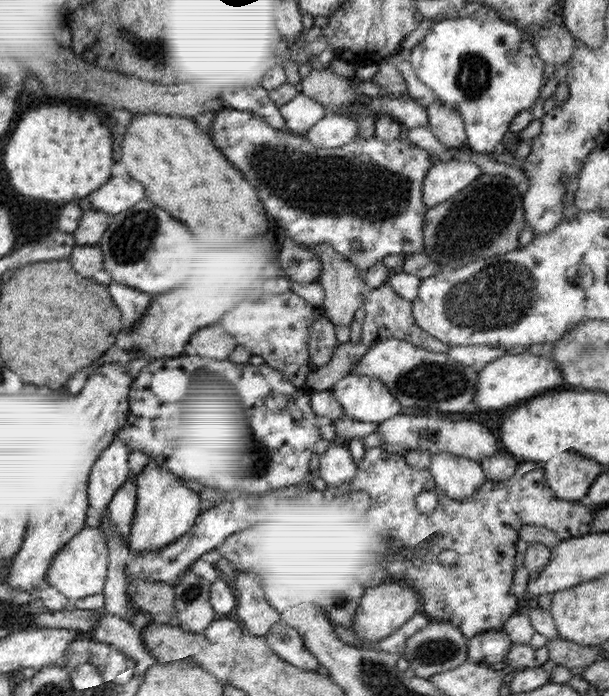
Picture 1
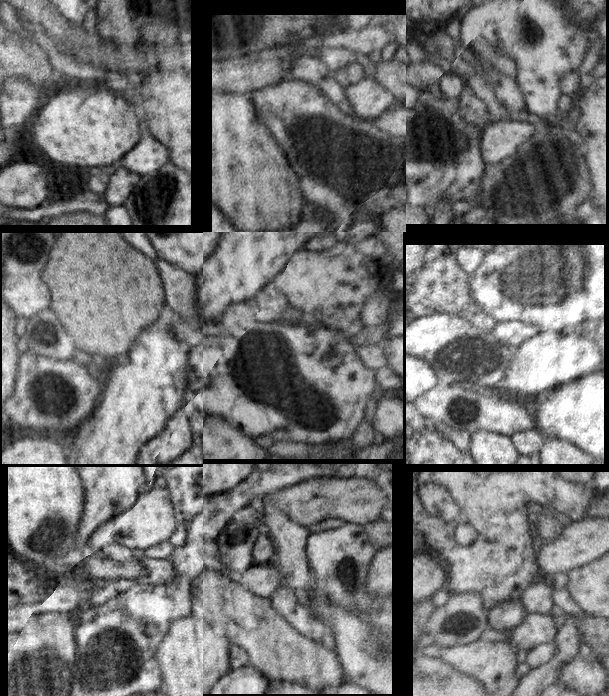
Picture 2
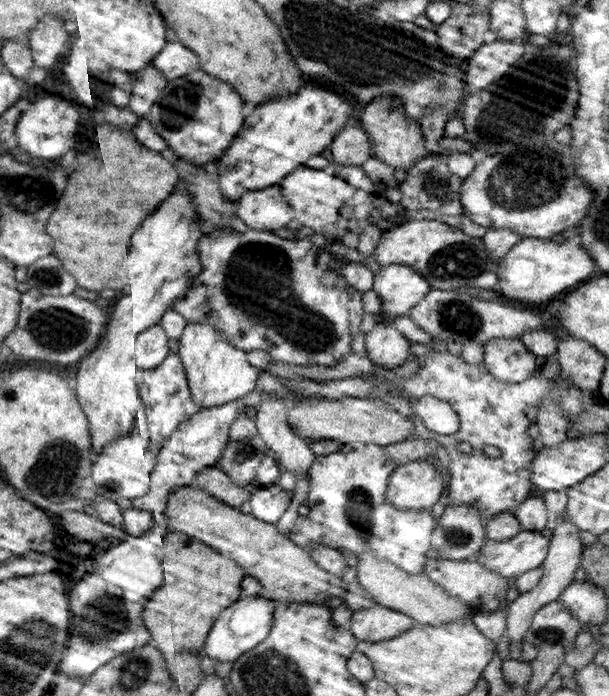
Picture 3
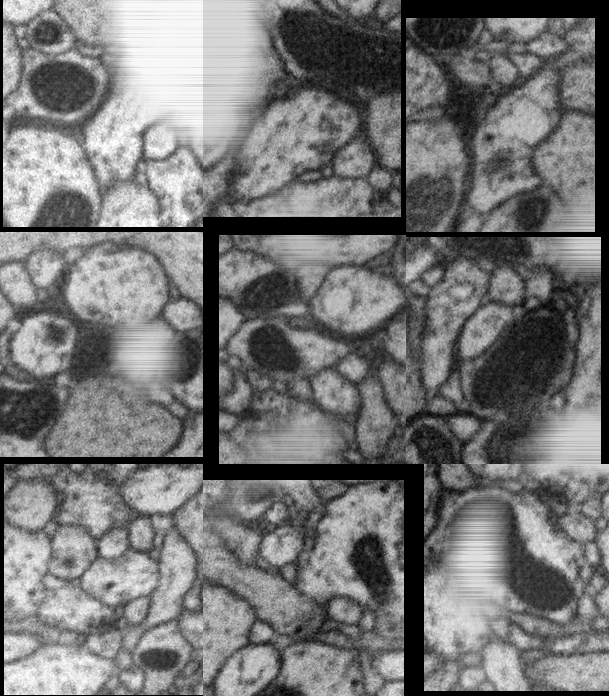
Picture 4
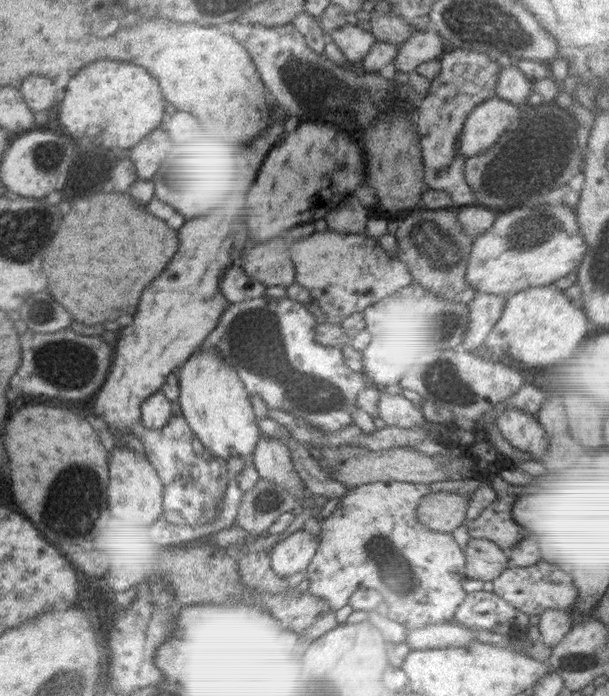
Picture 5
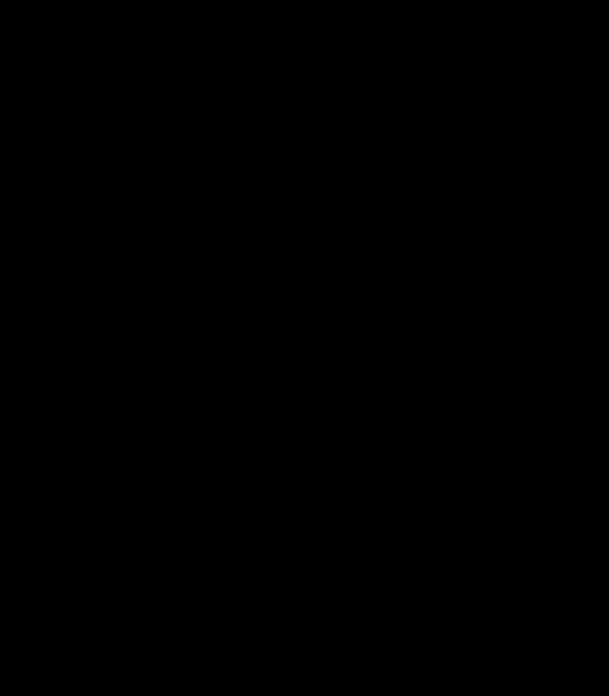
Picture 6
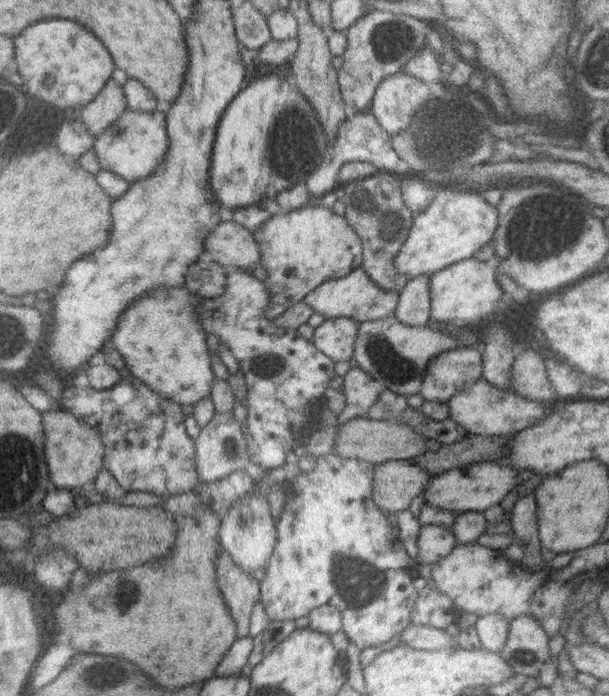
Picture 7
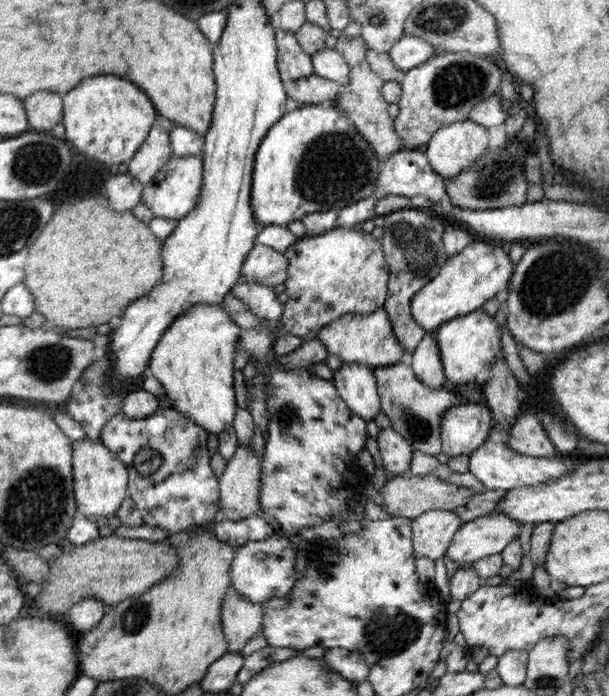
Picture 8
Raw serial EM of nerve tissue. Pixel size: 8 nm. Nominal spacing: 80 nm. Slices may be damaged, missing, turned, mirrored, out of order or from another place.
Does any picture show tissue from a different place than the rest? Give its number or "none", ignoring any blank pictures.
none

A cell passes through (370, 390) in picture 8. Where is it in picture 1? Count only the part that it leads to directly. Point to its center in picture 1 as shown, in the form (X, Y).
(362, 398)

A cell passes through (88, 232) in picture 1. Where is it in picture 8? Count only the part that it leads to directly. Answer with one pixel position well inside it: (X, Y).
(157, 151)

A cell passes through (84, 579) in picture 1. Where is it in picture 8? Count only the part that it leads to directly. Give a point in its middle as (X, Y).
(99, 484)

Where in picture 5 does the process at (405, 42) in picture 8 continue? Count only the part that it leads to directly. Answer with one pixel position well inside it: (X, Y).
(426, 45)

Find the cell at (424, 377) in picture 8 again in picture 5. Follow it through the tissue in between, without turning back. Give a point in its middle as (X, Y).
(485, 310)

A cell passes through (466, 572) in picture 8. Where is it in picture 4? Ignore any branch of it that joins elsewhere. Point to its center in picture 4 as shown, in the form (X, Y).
(74, 549)

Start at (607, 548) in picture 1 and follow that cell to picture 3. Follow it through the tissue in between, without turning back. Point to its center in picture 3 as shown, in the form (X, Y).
(555, 468)

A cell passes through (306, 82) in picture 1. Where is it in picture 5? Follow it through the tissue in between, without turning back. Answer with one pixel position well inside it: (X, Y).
(388, 27)

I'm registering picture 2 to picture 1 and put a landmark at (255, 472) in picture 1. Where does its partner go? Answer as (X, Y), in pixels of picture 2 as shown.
(314, 424)

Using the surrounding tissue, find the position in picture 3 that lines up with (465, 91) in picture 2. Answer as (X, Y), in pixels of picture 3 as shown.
(456, 14)

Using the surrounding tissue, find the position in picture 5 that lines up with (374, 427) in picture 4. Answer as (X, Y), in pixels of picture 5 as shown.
(557, 457)

